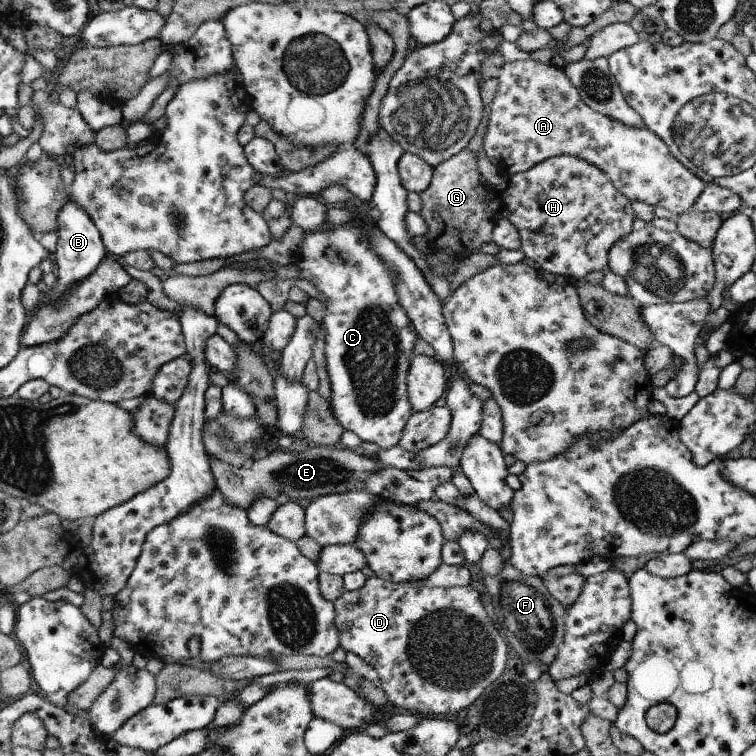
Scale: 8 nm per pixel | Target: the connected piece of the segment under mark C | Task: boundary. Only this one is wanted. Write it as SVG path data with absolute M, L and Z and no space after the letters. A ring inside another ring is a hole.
M302 196L301 198L298 198L292 206L290 206L290 211L287 215L291 218L291 222L300 226L300 228L302 228L306 233L303 242L294 253L295 261L293 263L296 263L302 269L302 279L312 282L312 284L314 284L314 286L316 286L316 288L320 290L326 298L328 298L327 302L322 301L323 304L326 305L326 316L322 325L325 326L326 331L325 367L327 368L326 372L328 373L331 384L332 396L329 402L331 403L333 415L336 417L339 424L343 426L344 430L354 432L354 434L359 436L364 442L374 442L374 444L381 446L382 449L389 449L399 444L402 431L404 430L408 419L415 412L410 404L407 391L407 372L410 366L411 356L413 355L412 350L414 350L416 342L415 334L412 333L414 328L411 326L410 319L406 316L404 309L398 304L394 286L396 276L393 274L393 271L389 266L386 263L383 263L382 260L376 256L376 253L369 247L369 243L365 237L365 228L367 226L350 226L350 228L346 228L346 226L342 225L340 228L336 228L335 230L324 230L322 226L326 224L326 212L329 207L330 206L326 204L326 202L313 196Z

